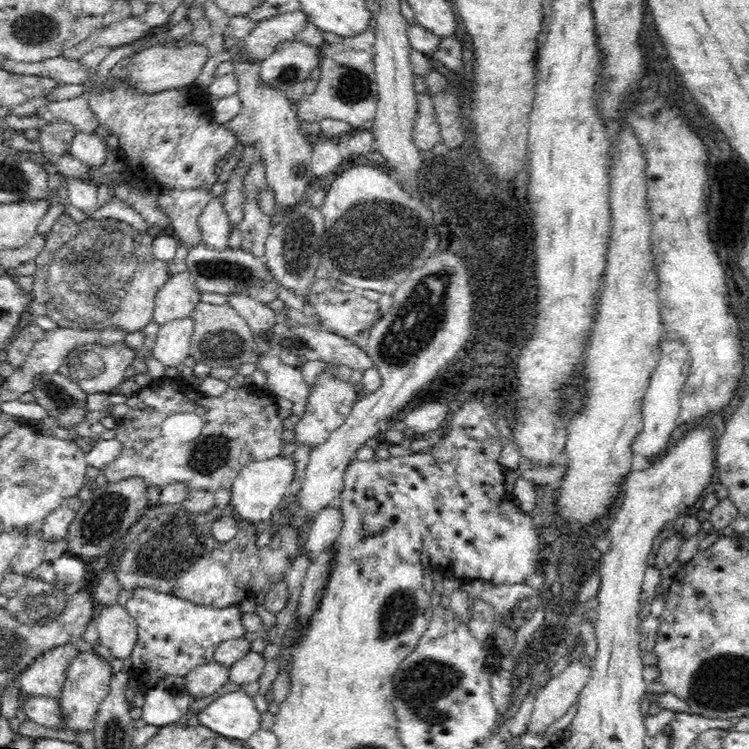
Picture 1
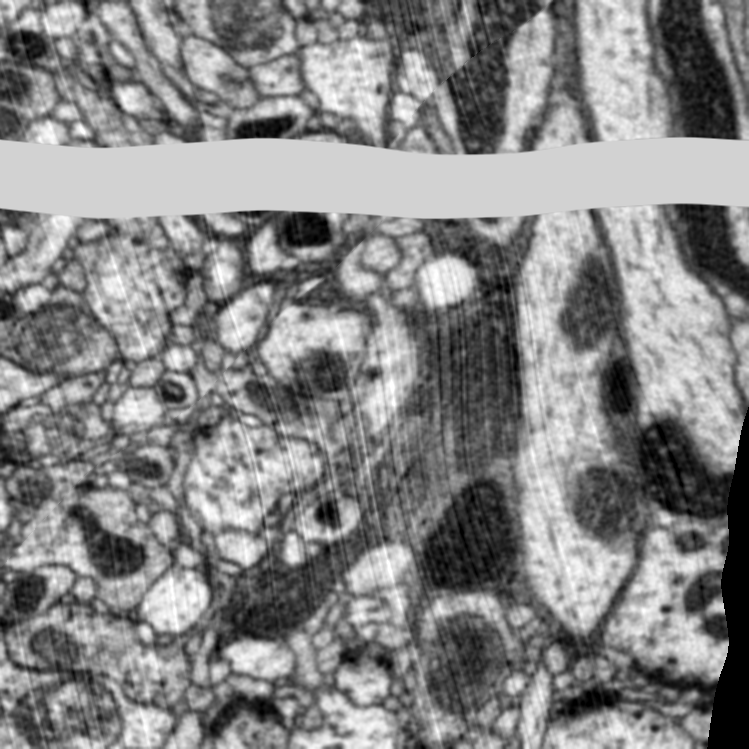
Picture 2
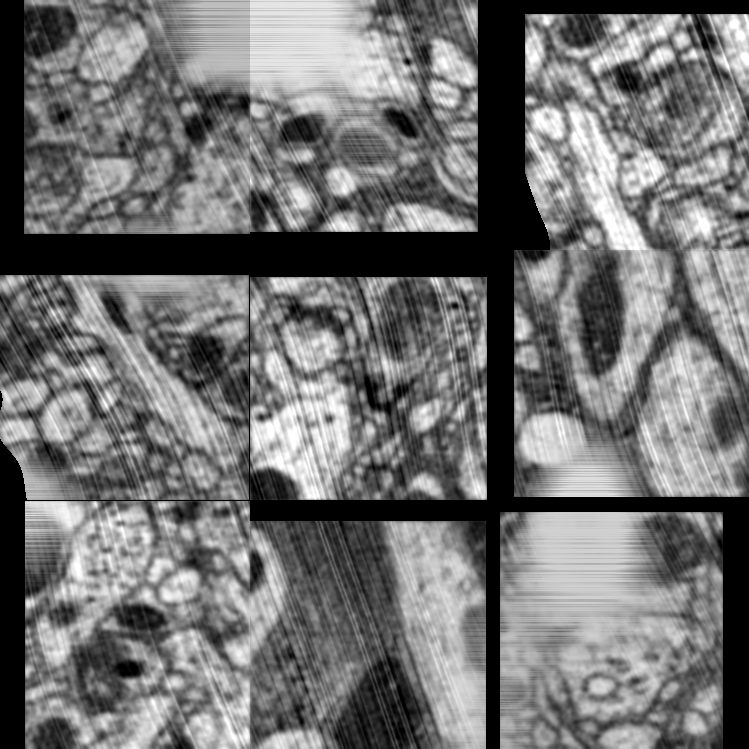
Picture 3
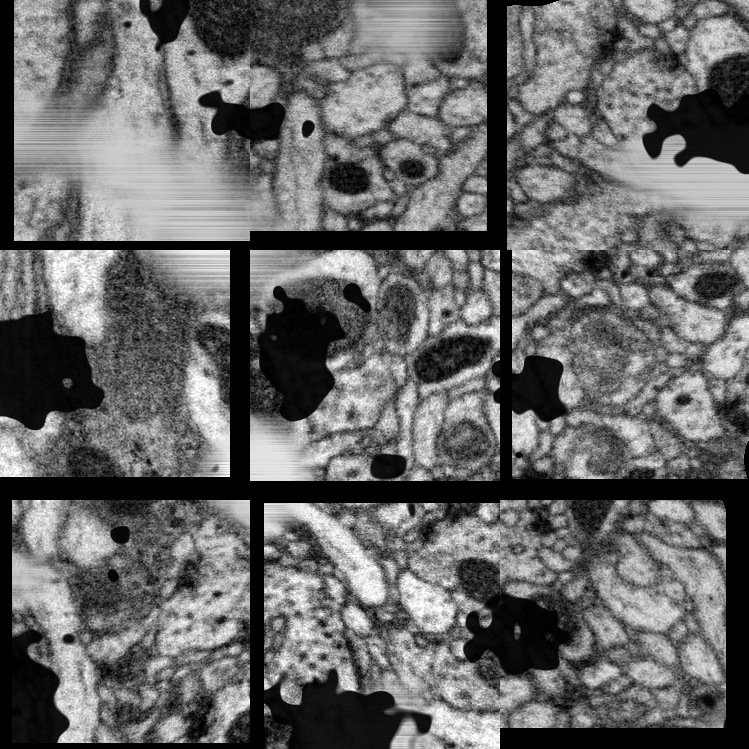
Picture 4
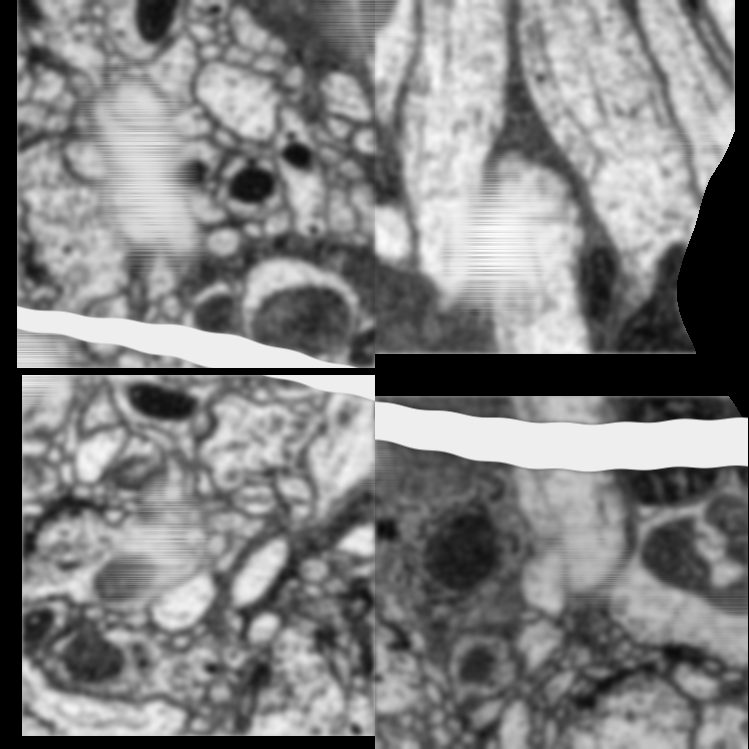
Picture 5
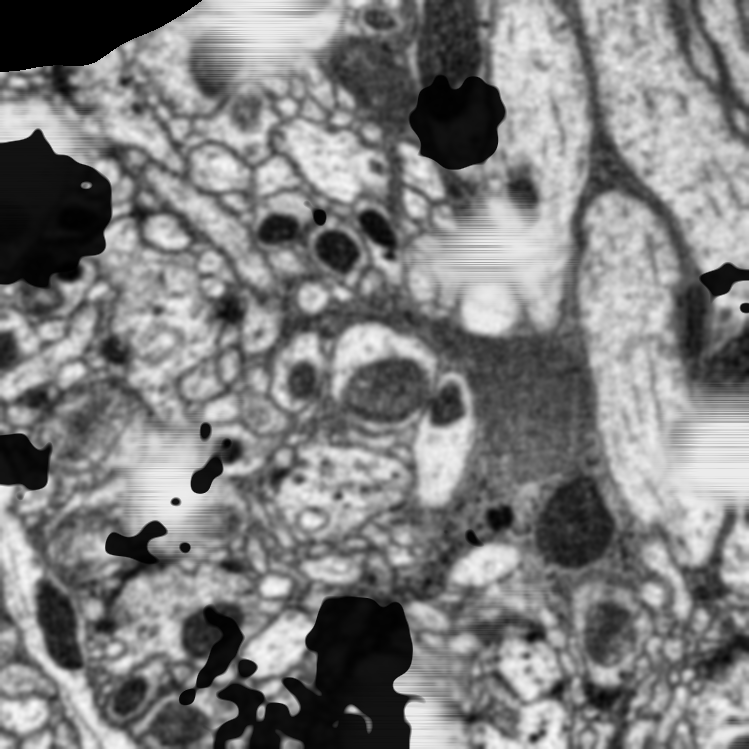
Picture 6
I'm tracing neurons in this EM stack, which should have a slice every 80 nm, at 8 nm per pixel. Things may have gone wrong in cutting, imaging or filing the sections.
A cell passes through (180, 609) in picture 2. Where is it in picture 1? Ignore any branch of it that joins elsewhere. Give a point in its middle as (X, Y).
(257, 490)

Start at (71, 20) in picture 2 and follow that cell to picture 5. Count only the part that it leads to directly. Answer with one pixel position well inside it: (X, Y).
(47, 85)

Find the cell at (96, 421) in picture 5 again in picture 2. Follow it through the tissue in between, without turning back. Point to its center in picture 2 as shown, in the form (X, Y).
(146, 373)

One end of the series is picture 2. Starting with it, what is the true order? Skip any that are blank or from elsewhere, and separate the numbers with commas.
2, 3, 6, 5, 4, 1

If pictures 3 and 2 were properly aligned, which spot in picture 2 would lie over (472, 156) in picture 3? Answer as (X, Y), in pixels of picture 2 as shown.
(386, 250)

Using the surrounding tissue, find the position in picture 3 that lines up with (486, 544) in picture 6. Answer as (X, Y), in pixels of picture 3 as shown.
(281, 732)

